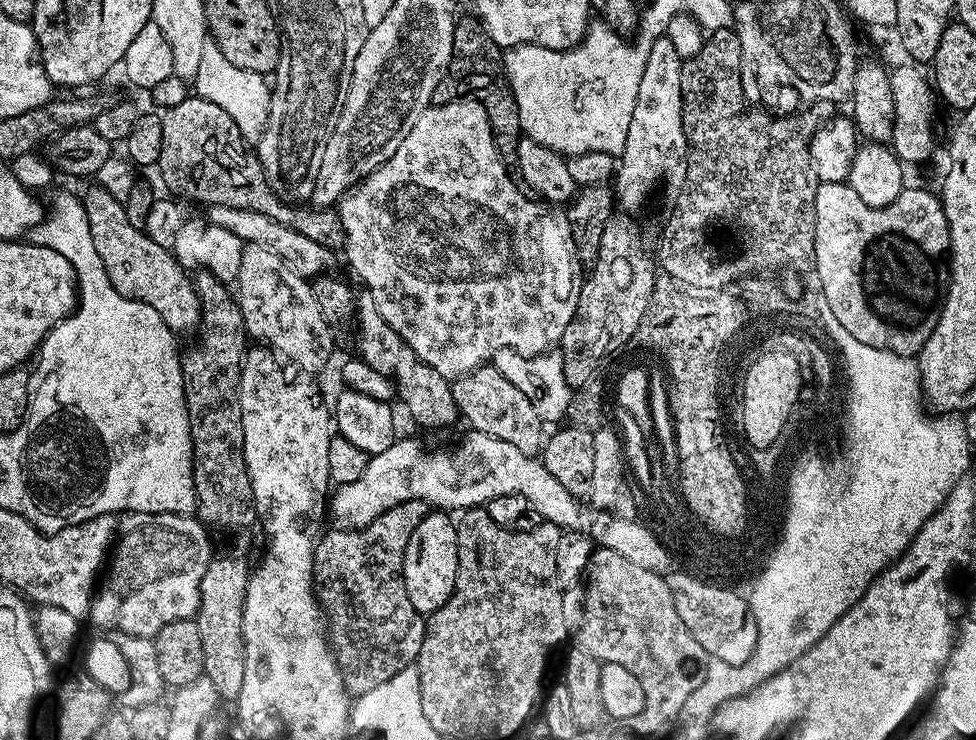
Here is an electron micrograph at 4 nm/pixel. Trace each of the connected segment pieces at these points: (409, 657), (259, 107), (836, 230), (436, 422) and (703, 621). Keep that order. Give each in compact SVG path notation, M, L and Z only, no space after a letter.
M420 500L402 502L386 510L374 522L365 528L333 527L333 532L317 539L312 553L312 578L316 590L316 599L326 621L326 635L336 657L336 665L344 679L344 686L353 697L366 694L382 686L389 678L394 678L398 670L415 665L422 650L425 617L410 602L410 594L406 594L404 581L404 555L410 542L410 534L426 518L429 505Z
M210 38L206 42L205 49L202 50L202 66L198 66L194 92L202 99L214 102L214 106L222 106L222 110L226 110L226 114L234 118L234 126L238 126L240 135L245 141L256 142L264 132L272 101L269 81L264 80L267 79L261 73L243 72L241 68L226 62L222 50L218 50Z
M847 182L842 184L817 183L816 258L814 269L816 268L816 276L820 279L818 288L822 293L823 301L830 304L830 309L834 310L834 315L842 322L842 326L846 326L846 330L850 330L850 334L854 334L854 338L858 338L858 342L866 342L866 346L874 346L878 350L890 350L894 354L909 358L915 357L920 353L926 338L930 338L930 334L938 322L940 311L944 305L944 293L948 291L949 242L950 234L946 226L944 207L941 206L939 195L935 191L927 192L924 188L905 186L898 194L898 198L894 198L894 202L890 202L890 206L871 208L866 206L866 202L862 202L862 198L858 198L858 194L854 194L854 190Z
M367 294L361 296L361 300L359 297L356 304L354 321L356 348L360 351L357 352L359 359L364 360L366 366L374 366L374 370L378 370L378 374L387 376L392 381L398 400L400 396L405 410L422 427L444 428L447 424L458 420L451 383L445 377L440 376L438 370L426 366L426 362L422 362L418 358L418 354L414 354L414 350L410 350L408 343L391 328L386 322L386 318L382 318L382 314L378 314L378 306L374 306L371 296Z
M669 571L666 576L670 586L670 594L674 596L674 610L678 610L678 618L686 622L686 630L694 634L698 646L711 657L712 660L721 660L729 666L743 666L746 658L750 658L752 649L756 647L756 629L750 623L750 609L748 601L737 589L732 586L708 585L699 575L691 576L688 572Z

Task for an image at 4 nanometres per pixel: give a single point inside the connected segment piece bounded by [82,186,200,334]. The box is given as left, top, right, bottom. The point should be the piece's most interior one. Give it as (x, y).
(138, 268)

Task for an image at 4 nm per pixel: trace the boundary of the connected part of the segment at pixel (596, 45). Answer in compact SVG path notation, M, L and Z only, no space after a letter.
M592 22L588 25L588 33L573 48L550 50L537 44L519 44L517 48L507 49L502 56L502 72L508 75L507 87L516 99L521 133L565 158L591 152L619 157L626 146L626 133L630 131L630 118L634 115L634 102L648 57L643 43L632 45L624 40L627 39L609 24Z

